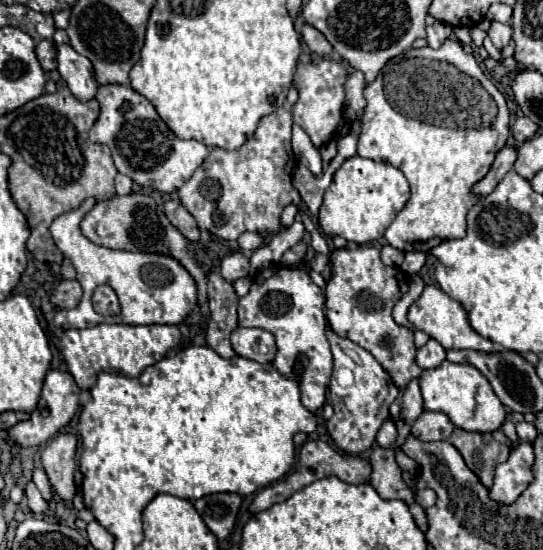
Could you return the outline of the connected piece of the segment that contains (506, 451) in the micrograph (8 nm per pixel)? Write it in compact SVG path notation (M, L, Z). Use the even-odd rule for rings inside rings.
M454 428L448 442L452 442L458 448L468 468L488 488L492 486L494 480L494 468L500 462L508 460L512 450L512 440L502 430L468 432L462 428Z

